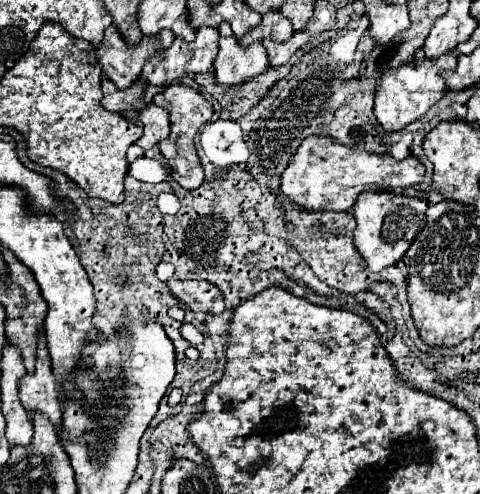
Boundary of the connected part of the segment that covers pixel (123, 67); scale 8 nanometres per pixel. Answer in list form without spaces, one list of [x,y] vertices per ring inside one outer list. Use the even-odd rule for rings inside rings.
[[[110,24],[104,32],[104,44],[96,48],[96,60],[100,60],[102,72],[116,84],[116,88],[128,88],[142,72],[144,62],[152,54],[160,54],[174,40],[172,32],[160,32],[156,36],[144,36],[140,44],[126,44],[116,28]]]

